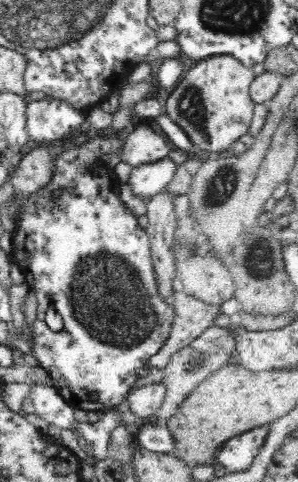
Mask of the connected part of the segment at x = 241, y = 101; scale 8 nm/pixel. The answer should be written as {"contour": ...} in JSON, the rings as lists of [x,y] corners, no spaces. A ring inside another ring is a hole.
{"contour":[[[231,55],[209,57],[188,68],[174,81],[174,87],[163,93],[163,113],[189,137],[191,147],[210,151],[215,156],[231,149],[242,135],[248,133],[255,102],[250,96],[250,83],[255,73]]]}

